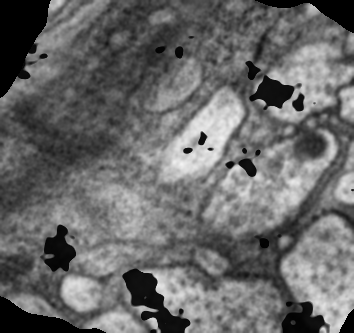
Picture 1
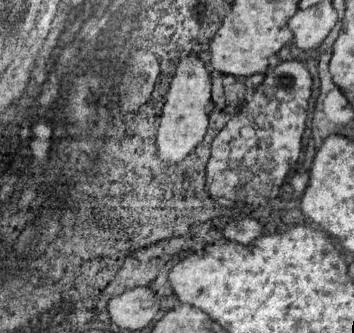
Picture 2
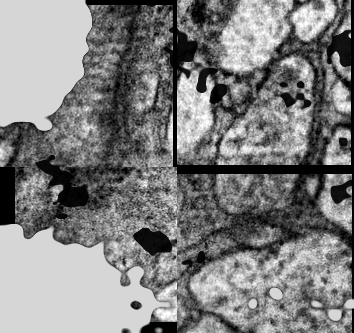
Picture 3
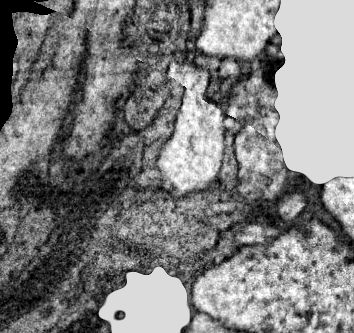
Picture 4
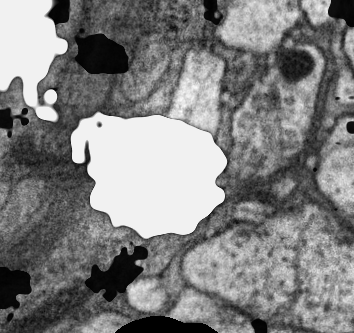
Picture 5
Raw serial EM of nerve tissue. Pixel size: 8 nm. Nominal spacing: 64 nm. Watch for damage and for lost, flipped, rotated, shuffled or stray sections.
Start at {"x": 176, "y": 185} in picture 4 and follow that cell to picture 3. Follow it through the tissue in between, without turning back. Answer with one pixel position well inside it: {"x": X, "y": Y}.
{"x": 192, "y": 118}

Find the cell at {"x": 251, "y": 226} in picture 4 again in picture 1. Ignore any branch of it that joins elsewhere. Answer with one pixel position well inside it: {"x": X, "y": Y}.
{"x": 213, "y": 262}

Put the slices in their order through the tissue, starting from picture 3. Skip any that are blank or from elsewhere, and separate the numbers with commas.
3, 2, 1, 5, 4

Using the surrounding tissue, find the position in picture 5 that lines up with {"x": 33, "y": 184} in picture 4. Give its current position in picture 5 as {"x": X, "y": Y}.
{"x": 27, "y": 151}

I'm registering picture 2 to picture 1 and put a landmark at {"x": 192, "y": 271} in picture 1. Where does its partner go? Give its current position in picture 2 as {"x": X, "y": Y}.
{"x": 223, "y": 245}

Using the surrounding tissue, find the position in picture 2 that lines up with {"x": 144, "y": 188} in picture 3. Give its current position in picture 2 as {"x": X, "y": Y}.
{"x": 115, "y": 193}

